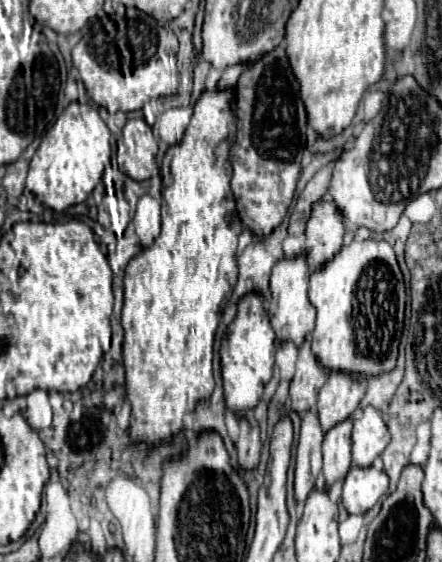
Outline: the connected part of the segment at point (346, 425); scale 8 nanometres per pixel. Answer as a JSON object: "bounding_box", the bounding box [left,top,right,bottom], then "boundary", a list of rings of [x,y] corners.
{"bounding_box":[324,417,352,487],"boundary":[[[352,417],[344,419],[342,423],[334,425],[324,435],[324,483],[330,487],[336,479],[346,477],[350,469],[350,431],[352,431]]]}

